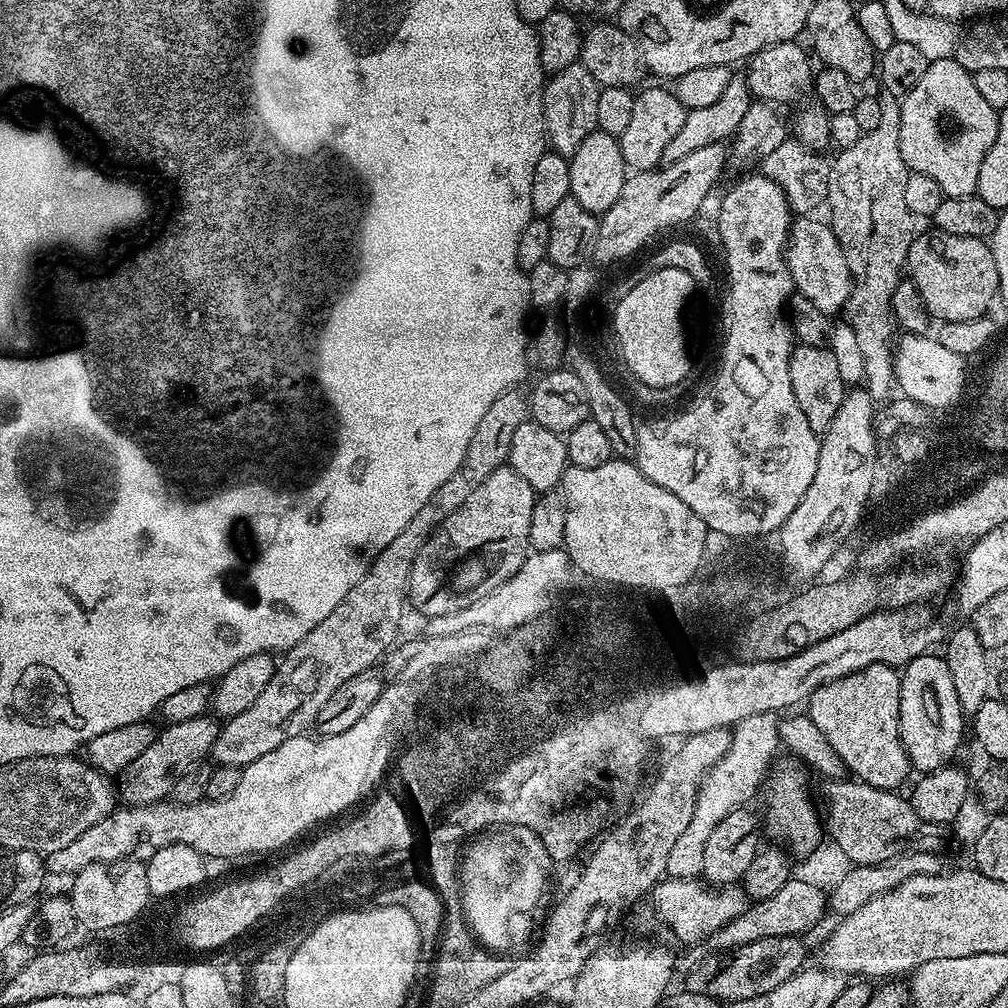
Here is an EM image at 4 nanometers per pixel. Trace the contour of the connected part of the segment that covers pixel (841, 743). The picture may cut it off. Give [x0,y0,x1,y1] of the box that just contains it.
[806,664,910,790]

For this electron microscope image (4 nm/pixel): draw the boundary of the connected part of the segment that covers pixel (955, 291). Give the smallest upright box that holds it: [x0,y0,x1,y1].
[906,230,1000,322]

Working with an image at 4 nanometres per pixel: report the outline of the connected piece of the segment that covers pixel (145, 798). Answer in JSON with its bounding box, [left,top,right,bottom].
[118,714,221,808]

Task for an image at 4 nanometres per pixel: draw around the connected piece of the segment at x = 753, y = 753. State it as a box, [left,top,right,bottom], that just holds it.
[666,715,778,880]

